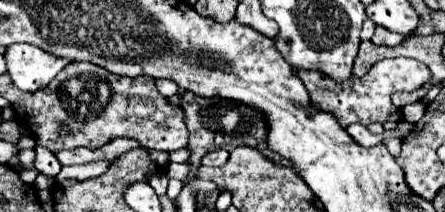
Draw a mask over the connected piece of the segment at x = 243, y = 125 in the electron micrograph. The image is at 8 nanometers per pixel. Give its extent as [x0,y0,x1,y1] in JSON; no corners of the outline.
[180,91,290,183]

